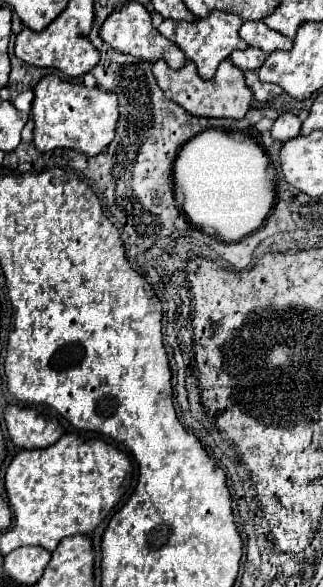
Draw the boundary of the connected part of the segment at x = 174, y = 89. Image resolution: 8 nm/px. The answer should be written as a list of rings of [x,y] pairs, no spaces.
[[[163,59],[155,61],[153,63],[153,75],[157,79],[157,85],[163,89],[165,97],[169,97],[171,101],[179,103],[185,111],[189,111],[191,115],[197,115],[197,117],[231,117],[231,119],[241,119],[249,111],[249,105],[251,105],[253,97],[257,101],[271,101],[277,95],[283,93],[283,89],[279,85],[259,81],[255,71],[247,71],[245,73],[245,81],[243,81],[243,71],[237,69],[229,59],[219,63],[215,77],[209,79],[209,81],[199,77],[193,61],[187,61],[187,65],[183,65],[177,71],[171,69]]]

